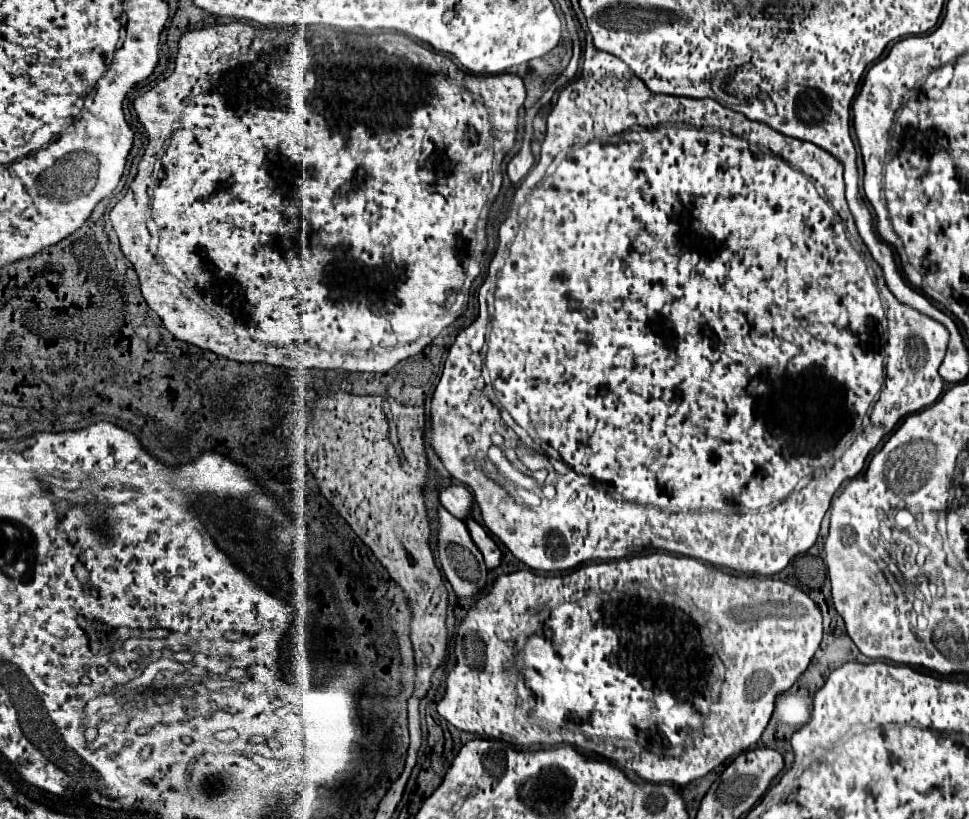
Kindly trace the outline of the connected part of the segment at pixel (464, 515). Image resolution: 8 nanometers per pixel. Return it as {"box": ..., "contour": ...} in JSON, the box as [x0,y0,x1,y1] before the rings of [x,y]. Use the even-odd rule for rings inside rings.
{"box":[441,486,473,520],"contour":[[[449,486],[441,492],[441,504],[459,520],[471,518],[473,512],[473,496],[465,486]]]}

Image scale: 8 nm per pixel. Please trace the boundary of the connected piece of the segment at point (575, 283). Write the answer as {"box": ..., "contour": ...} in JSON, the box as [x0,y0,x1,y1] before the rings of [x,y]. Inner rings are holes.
{"box":[427,36,949,576],"contour":[[[591,36],[591,40],[587,40],[587,48],[585,48],[585,51],[584,51],[584,55],[583,55],[583,68],[581,68],[581,72],[583,72],[583,74],[581,74],[581,78],[579,78],[579,80],[575,80],[575,82],[581,82],[581,84],[583,84],[583,86],[581,86],[581,88],[591,88],[591,90],[595,90],[595,88],[597,88],[597,90],[599,90],[599,88],[607,88],[607,92],[605,92],[605,94],[573,94],[573,92],[571,92],[571,86],[575,86],[575,82],[571,82],[571,84],[567,84],[567,86],[565,86],[565,88],[563,88],[563,94],[559,94],[559,100],[557,100],[557,104],[555,104],[555,108],[553,108],[553,110],[551,110],[551,114],[549,114],[549,118],[547,118],[547,136],[545,136],[545,142],[543,142],[543,146],[541,146],[541,160],[539,160],[539,161],[538,161],[538,163],[537,163],[537,164],[536,164],[536,165],[535,165],[535,166],[534,166],[534,167],[533,167],[533,168],[532,168],[532,170],[531,170],[531,171],[530,171],[530,172],[529,172],[529,174],[528,174],[528,175],[527,175],[527,176],[526,176],[526,178],[525,178],[525,179],[524,179],[524,180],[523,180],[523,182],[522,182],[522,183],[521,183],[521,184],[520,184],[520,185],[519,185],[519,187],[518,187],[518,188],[517,188],[517,190],[516,190],[516,192],[515,192],[515,194],[514,194],[514,198],[513,198],[513,199],[512,199],[512,201],[511,201],[511,203],[510,203],[510,204],[509,204],[509,205],[508,205],[508,206],[507,206],[507,208],[506,208],[506,211],[505,211],[505,212],[506,212],[506,219],[505,219],[505,220],[504,220],[504,221],[503,221],[503,222],[502,222],[502,223],[501,223],[501,225],[500,225],[500,226],[501,226],[501,228],[503,228],[503,226],[505,226],[505,224],[507,224],[507,220],[511,220],[511,216],[515,216],[515,218],[523,218],[523,220],[521,220],[521,222],[519,222],[519,224],[517,224],[517,226],[515,226],[515,228],[517,228],[517,230],[515,230],[515,232],[517,232],[517,234],[515,234],[515,238],[513,238],[513,242],[511,242],[511,246],[509,246],[509,258],[507,258],[507,247],[506,247],[506,246],[499,246],[499,244],[498,244],[498,249],[497,249],[497,251],[496,251],[496,253],[495,253],[495,256],[494,256],[494,257],[493,257],[493,262],[490,262],[490,265],[489,265],[489,269],[488,269],[488,274],[487,274],[487,278],[485,278],[485,284],[482,284],[482,286],[481,286],[481,287],[480,287],[480,289],[479,289],[479,294],[478,294],[478,301],[479,301],[479,314],[478,314],[478,317],[477,317],[477,319],[476,319],[476,320],[475,320],[475,321],[474,321],[474,322],[473,322],[473,323],[472,323],[472,324],[471,324],[471,325],[470,325],[470,326],[468,326],[468,327],[466,327],[466,328],[464,328],[464,329],[462,329],[462,330],[461,330],[461,331],[460,331],[460,332],[459,332],[459,336],[457,336],[457,340],[455,340],[455,342],[453,342],[453,346],[451,346],[451,348],[449,348],[449,354],[447,354],[447,362],[445,362],[445,368],[443,368],[443,376],[441,376],[441,380],[439,380],[439,384],[437,384],[437,388],[435,388],[435,392],[433,392],[433,400],[431,400],[431,422],[429,422],[429,430],[427,430],[427,436],[429,436],[429,442],[431,442],[431,448],[433,448],[433,450],[435,450],[435,452],[437,452],[437,456],[439,456],[439,458],[441,458],[441,460],[443,460],[443,464],[445,464],[445,468],[447,468],[447,470],[449,470],[449,474],[451,474],[451,476],[453,476],[453,478],[455,478],[455,480],[459,480],[459,482],[463,482],[463,484],[467,484],[467,486],[469,486],[469,488],[471,488],[471,490],[473,490],[473,494],[475,494],[475,502],[477,502],[477,504],[479,504],[479,508],[481,508],[481,514],[483,514],[483,520],[485,520],[485,526],[487,526],[487,528],[489,528],[489,530],[491,530],[491,532],[493,532],[493,534],[495,534],[495,536],[497,536],[497,538],[499,538],[499,540],[501,540],[501,542],[503,542],[503,544],[505,544],[505,546],[507,546],[507,548],[509,548],[509,550],[511,550],[511,552],[513,552],[513,556],[517,556],[517,558],[519,558],[519,560],[521,560],[521,562],[523,562],[523,564],[527,564],[527,566],[529,566],[529,568],[533,568],[533,570],[539,570],[539,572],[563,572],[563,570],[571,570],[571,568],[577,568],[577,566],[579,566],[579,564],[583,564],[583,562],[589,562],[589,560],[619,560],[619,558],[625,558],[625,556],[637,556],[637,554],[641,554],[641,552],[643,552],[643,550],[645,550],[645,552],[647,552],[647,550],[665,550],[665,552],[673,552],[673,554],[685,554],[685,556],[691,556],[691,558],[699,558],[699,560],[703,560],[703,562],[709,562],[709,564],[713,564],[713,566],[719,566],[719,568],[727,568],[727,570],[733,570],[733,572],[737,572],[737,574],[755,574],[755,576],[773,576],[773,574],[777,574],[777,572],[781,572],[781,570],[783,570],[783,568],[785,568],[785,566],[787,566],[787,564],[789,564],[789,562],[791,562],[791,558],[793,558],[793,556],[797,556],[797,554],[801,554],[801,552],[807,552],[807,550],[809,550],[809,548],[811,548],[811,546],[813,546],[813,544],[815,544],[815,542],[817,542],[817,536],[819,536],[819,528],[821,528],[821,520],[823,520],[823,516],[825,516],[825,512],[827,512],[827,494],[829,494],[829,506],[831,506],[831,498],[833,498],[833,494],[835,494],[835,492],[837,492],[837,488],[839,488],[839,486],[841,486],[841,484],[843,484],[843,482],[845,482],[845,480],[851,480],[851,478],[855,478],[855,476],[857,476],[857,474],[859,474],[859,472],[861,472],[861,470],[863,470],[863,466],[865,466],[865,460],[867,460],[867,456],[869,456],[869,452],[871,452],[871,450],[873,450],[873,448],[875,448],[875,446],[877,446],[877,444],[879,444],[879,442],[881,442],[881,440],[883,440],[883,438],[885,438],[885,436],[887,436],[887,434],[891,434],[891,432],[893,432],[893,428],[895,428],[895,426],[897,426],[897,422],[901,422],[901,418],[905,418],[905,416],[909,416],[909,414],[913,414],[913,412],[919,412],[919,410],[921,410],[921,408],[925,408],[925,406],[931,406],[931,404],[933,404],[933,402],[935,402],[935,400],[937,400],[937,398],[939,398],[939,396],[941,396],[941,392],[943,392],[943,386],[945,386],[945,382],[943,382],[943,378],[941,378],[941,376],[939,376],[939,372],[937,372],[937,370],[939,370],[939,366],[941,366],[941,362],[943,362],[943,356],[945,356],[945,350],[947,350],[947,342],[949,342],[949,330],[945,330],[945,326],[941,326],[941,322],[937,322],[937,320],[931,320],[931,318],[929,318],[929,316],[925,316],[925,314],[921,314],[921,312],[917,312],[917,310],[915,310],[915,308],[911,308],[911,306],[907,306],[907,304],[901,304],[901,302],[899,302],[899,300],[897,300],[897,298],[895,298],[895,296],[893,296],[893,294],[891,294],[891,290],[889,290],[889,288],[887,288],[887,284],[885,284],[885,280],[883,280],[883,272],[881,272],[881,267],[880,267],[880,266],[879,266],[879,264],[877,264],[877,262],[875,262],[875,260],[874,260],[874,259],[873,259],[873,258],[872,258],[872,256],[871,256],[871,254],[870,254],[870,253],[869,253],[869,251],[868,251],[868,249],[867,249],[867,247],[866,247],[866,246],[865,246],[865,244],[864,244],[864,243],[863,243],[863,241],[862,241],[862,239],[861,239],[861,237],[860,237],[860,236],[859,236],[859,233],[858,233],[858,231],[857,231],[857,228],[856,228],[856,225],[855,225],[855,220],[853,220],[853,214],[851,214],[851,212],[850,212],[850,210],[849,210],[849,207],[848,207],[848,204],[847,204],[847,201],[846,201],[846,198],[845,198],[845,183],[844,183],[844,178],[843,178],[843,168],[841,168],[841,166],[839,166],[839,162],[837,162],[837,158],[831,158],[831,154],[827,154],[827,152],[823,152],[823,150],[819,150],[819,148],[817,148],[817,146],[815,146],[815,144],[811,144],[811,142],[803,142],[803,140],[797,140],[797,138],[789,138],[789,136],[783,136],[783,134],[779,134],[779,132],[775,132],[775,130],[771,130],[771,128],[769,128],[769,126],[765,126],[765,124],[761,124],[761,122],[751,122],[751,120],[747,120],[747,118],[745,118],[745,116],[743,116],[743,114],[739,114],[739,112],[735,112],[735,110],[731,110],[731,108],[725,108],[725,106],[721,106],[721,104],[719,104],[719,102],[715,102],[715,100],[693,100],[693,98],[677,98],[677,96],[661,96],[661,94],[653,94],[653,92],[651,92],[651,90],[649,90],[649,88],[647,88],[647,86],[645,86],[645,82],[643,82],[643,80],[639,80],[639,78],[637,78],[637,76],[635,76],[635,74],[633,74],[633,70],[631,70],[631,68],[629,68],[629,66],[627,66],[627,64],[625,64],[625,62],[623,62],[623,60],[619,60],[619,58],[617,58],[617,56],[613,56],[613,54],[607,54],[607,52],[601,52],[601,50],[597,50],[597,48],[595,48],[595,46],[594,46],[594,45],[593,45],[593,41],[592,41],[592,36]],[[557,154],[565,154],[565,158],[563,158],[563,160],[561,160],[561,162],[559,162],[559,164],[557,164],[557,168],[555,168],[555,172],[553,172],[553,174],[551,174],[551,176],[547,176],[547,168],[549,168],[549,166],[551,166],[551,162],[553,162],[553,160],[555,160],[555,158],[557,158]],[[483,360],[484,360],[484,364],[487,364],[487,368],[489,368],[489,372],[491,372],[491,382],[485,382],[485,380],[484,380],[484,378],[483,378],[483,374],[482,374],[482,370],[483,370]],[[493,433],[498,433],[498,434],[500,434],[500,435],[501,435],[501,436],[502,436],[502,437],[503,437],[503,438],[504,438],[504,439],[505,439],[505,447],[506,447],[506,448],[513,448],[513,449],[514,449],[514,450],[515,450],[515,451],[516,451],[516,452],[517,452],[517,451],[520,451],[520,450],[521,450],[521,448],[523,448],[523,450],[524,450],[524,451],[526,451],[526,450],[527,450],[527,455],[530,455],[530,456],[532,456],[532,455],[534,455],[534,465],[533,465],[533,463],[532,463],[532,461],[528,461],[528,463],[524,463],[524,465],[525,465],[525,466],[526,466],[526,468],[527,468],[527,469],[528,469],[528,470],[529,470],[529,471],[531,471],[531,472],[532,472],[532,473],[534,473],[534,472],[537,472],[537,471],[539,471],[539,470],[542,470],[542,469],[546,469],[546,466],[547,466],[547,465],[548,465],[548,464],[549,464],[549,463],[550,463],[550,462],[551,462],[551,463],[552,463],[552,465],[553,465],[553,467],[554,467],[554,456],[557,456],[557,458],[559,458],[559,460],[563,460],[563,462],[565,462],[565,464],[567,464],[567,466],[569,466],[569,468],[573,468],[573,470],[575,470],[575,472],[579,472],[579,474],[583,474],[583,476],[587,476],[587,478],[591,478],[591,480],[595,480],[595,482],[601,482],[601,484],[605,484],[605,486],[609,486],[609,490],[611,490],[611,492],[613,492],[613,496],[611,496],[611,498],[603,498],[603,500],[599,500],[599,502],[597,502],[597,504],[591,504],[591,506],[585,506],[585,504],[569,504],[569,506],[567,506],[567,502],[565,502],[565,498],[557,498],[557,510],[555,510],[555,508],[551,508],[551,510],[549,510],[549,506],[547,506],[547,516],[541,516],[541,514],[539,514],[539,512],[537,512],[537,510],[525,510],[525,508],[523,508],[523,506],[521,506],[521,504],[519,504],[519,502],[517,502],[517,500],[515,500],[515,498],[513,498],[513,496],[511,496],[511,494],[509,494],[509,492],[507,492],[507,490],[505,490],[505,488],[503,488],[503,486],[501,486],[501,484],[499,484],[499,483],[497,483],[497,482],[496,482],[496,481],[495,481],[495,480],[491,480],[491,478],[490,478],[490,477],[489,477],[489,476],[487,476],[487,474],[490,474],[490,471],[489,471],[489,472],[488,472],[488,469],[487,469],[487,468],[486,468],[486,467],[487,467],[487,466],[486,466],[486,464],[482,464],[482,463],[486,463],[486,462],[483,462],[483,461],[482,461],[482,460],[485,460],[485,457],[486,457],[486,454],[487,454],[487,451],[488,451],[488,449],[489,449],[489,446],[491,446],[491,445],[492,445],[492,441],[491,441],[491,434],[493,434]],[[801,480],[807,480],[807,486],[805,486],[805,488],[801,488],[801,490],[797,490],[797,486],[799,486],[799,482],[801,482]]]}

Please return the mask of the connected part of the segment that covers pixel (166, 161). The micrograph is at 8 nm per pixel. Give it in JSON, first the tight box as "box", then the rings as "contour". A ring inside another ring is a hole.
{"box":[109,22,525,372],"contour":[[[229,22],[229,24],[217,24],[217,26],[209,26],[203,30],[191,30],[185,32],[179,40],[179,52],[177,52],[177,66],[175,72],[159,82],[155,88],[151,88],[149,92],[145,92],[143,96],[139,96],[133,106],[135,112],[141,120],[141,124],[145,126],[147,134],[149,134],[149,144],[147,150],[139,162],[139,172],[135,176],[135,180],[131,182],[127,194],[113,206],[113,210],[109,212],[111,224],[117,232],[121,250],[125,254],[125,258],[133,264],[137,276],[139,276],[139,286],[141,286],[141,294],[147,300],[149,308],[153,312],[157,312],[157,316],[163,320],[165,328],[179,340],[189,342],[199,346],[201,350],[209,350],[215,352],[219,356],[225,356],[229,360],[235,362],[263,362],[263,364],[271,364],[271,366],[279,366],[279,368],[291,368],[291,370],[309,370],[316,368],[319,370],[345,370],[345,372],[389,372],[391,368],[395,368],[401,360],[419,354],[423,348],[427,348],[443,328],[447,328],[449,324],[453,324],[467,308],[467,292],[471,282],[479,276],[479,264],[483,258],[483,252],[486,252],[487,238],[485,226],[488,220],[490,207],[499,195],[503,175],[501,172],[501,163],[506,154],[513,148],[515,144],[515,136],[517,136],[517,116],[519,116],[519,108],[525,102],[525,86],[523,80],[517,74],[495,74],[495,76],[477,76],[477,74],[467,74],[463,70],[459,70],[449,58],[437,54],[437,52],[429,52],[425,46],[417,44],[419,40],[413,36],[407,36],[403,32],[397,30],[339,30],[333,26],[323,26],[323,24],[309,24],[309,26],[287,26],[284,28],[259,28],[259,34],[255,34],[257,30],[249,24],[243,22]],[[187,288],[199,292],[199,296],[205,300],[205,304],[209,304],[211,298],[211,308],[219,314],[219,316],[233,316],[238,325],[232,328],[223,328],[217,320],[217,316],[203,304],[197,304],[195,300],[187,298]]]}

